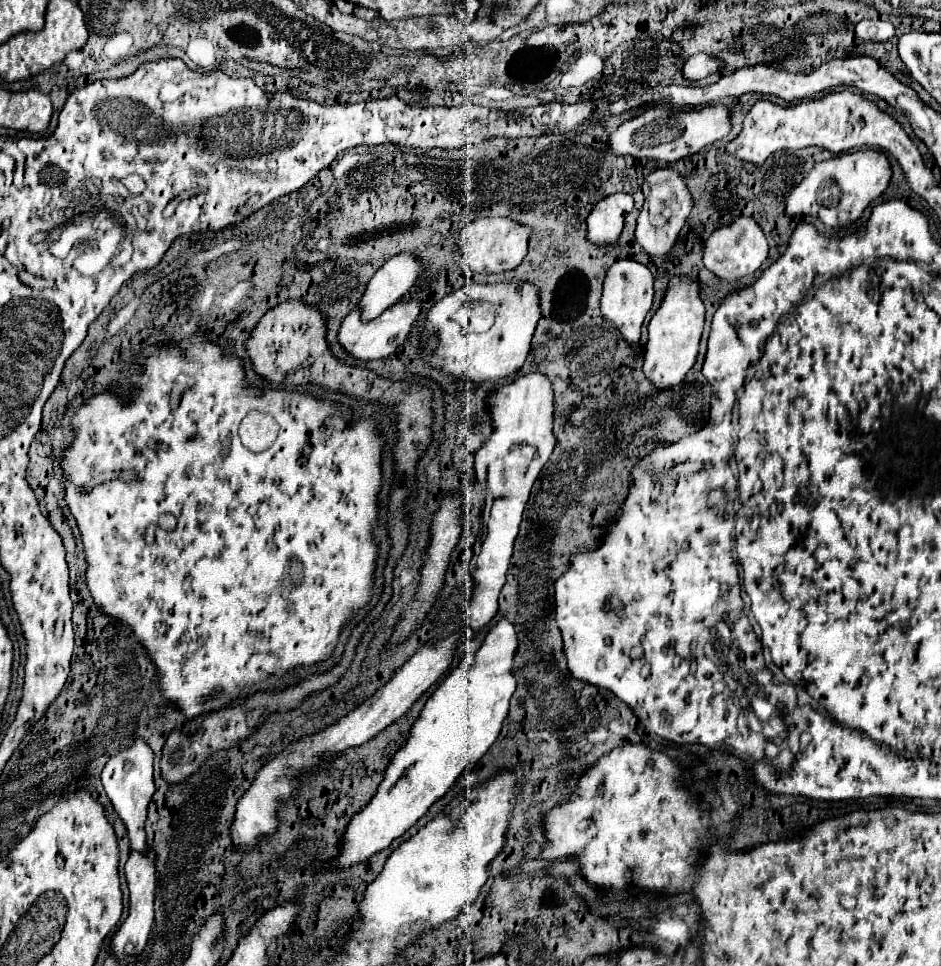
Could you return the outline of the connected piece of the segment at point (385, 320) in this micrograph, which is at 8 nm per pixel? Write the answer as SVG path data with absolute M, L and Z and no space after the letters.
M400 300L400 302L392 304L390 308L386 308L384 314L364 322L362 312L356 306L340 326L340 334L338 334L340 344L344 346L344 350L348 350L358 360L386 358L386 356L394 354L398 350L398 346L402 346L408 340L408 334L412 332L412 326L420 312L422 312L422 300Z

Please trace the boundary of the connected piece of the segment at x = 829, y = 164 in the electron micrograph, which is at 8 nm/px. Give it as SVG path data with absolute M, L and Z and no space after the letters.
M858 150L858 152L842 154L838 158L816 164L816 168L788 196L786 214L816 216L826 226L844 226L856 222L862 216L864 208L886 190L890 178L892 178L892 168L884 152Z

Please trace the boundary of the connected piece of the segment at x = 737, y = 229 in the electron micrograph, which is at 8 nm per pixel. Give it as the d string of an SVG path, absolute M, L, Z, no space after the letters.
M738 216L732 224L722 226L712 232L704 246L704 264L720 280L740 280L752 276L768 256L768 240L760 224L750 216Z

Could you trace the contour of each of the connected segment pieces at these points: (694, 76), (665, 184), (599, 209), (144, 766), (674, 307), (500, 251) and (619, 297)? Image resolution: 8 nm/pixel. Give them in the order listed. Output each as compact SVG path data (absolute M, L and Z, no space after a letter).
M694 54L684 62L682 76L686 80L700 80L718 70L720 70L720 60L708 56L708 54Z
M658 168L652 174L648 174L642 182L642 192L644 192L644 208L638 216L638 226L636 226L636 242L644 248L644 252L650 258L668 254L678 238L678 232L686 224L686 218L694 206L692 194L680 176L678 170L672 168Z
M616 192L602 198L588 216L588 240L594 244L614 244L632 206L634 200L626 192Z
M136 740L134 746L130 746L128 750L118 752L114 758L110 758L108 764L106 764L104 770L102 770L104 790L106 790L108 798L112 800L112 806L114 806L114 810L116 810L116 814L122 818L124 826L128 828L130 850L142 852L142 854L148 852L144 822L146 822L148 804L150 804L150 800L152 800L152 794L154 794L152 762L154 762L154 754L152 754L150 746L148 746L144 740Z
M672 276L660 308L654 312L648 324L648 344L644 352L644 374L658 388L678 386L686 372L694 366L698 356L698 344L704 330L704 302L700 298L700 282L688 276Z
M498 216L498 218L474 220L460 238L460 252L462 252L460 268L468 268L474 272L488 272L488 274L514 270L528 254L530 236L532 236L532 228L512 218Z
M632 258L616 260L610 266L610 270L606 274L606 280L604 280L604 294L602 294L602 306L600 306L602 314L618 326L622 336L632 346L640 340L642 322L644 322L648 310L652 308L652 298L654 298L652 284L654 284L654 276L652 276L650 268L642 262L638 262L638 260L632 260Z

